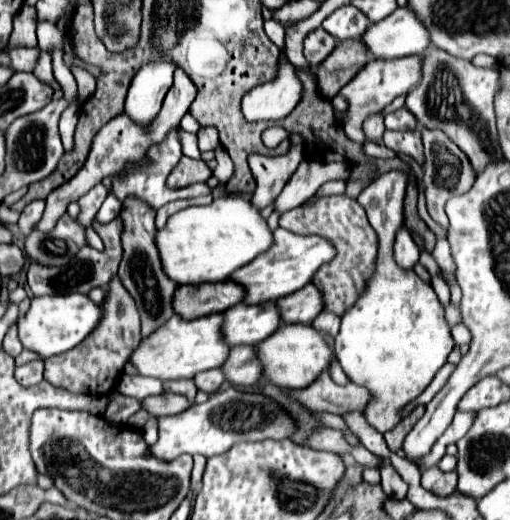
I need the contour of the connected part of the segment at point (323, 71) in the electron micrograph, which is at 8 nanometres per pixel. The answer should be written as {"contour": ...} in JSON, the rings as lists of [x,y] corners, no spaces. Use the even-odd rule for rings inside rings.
{"contour":[[[353,39],[337,43],[331,55],[315,69],[321,97],[333,99],[337,91],[357,75],[367,59],[369,53],[361,41]]]}

